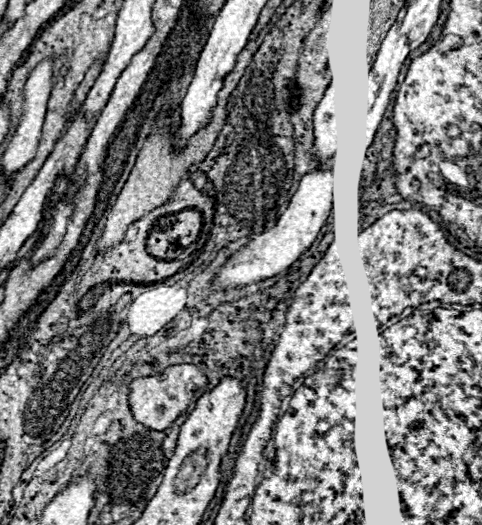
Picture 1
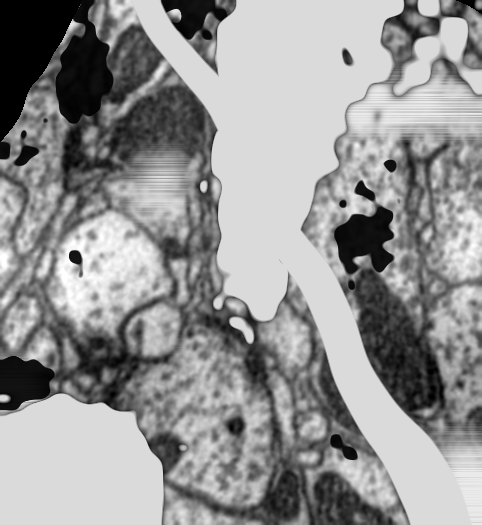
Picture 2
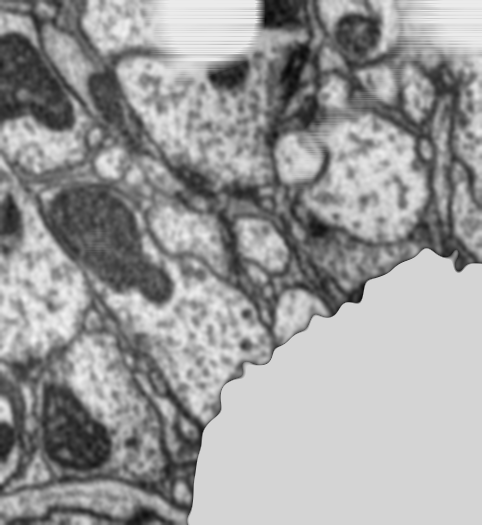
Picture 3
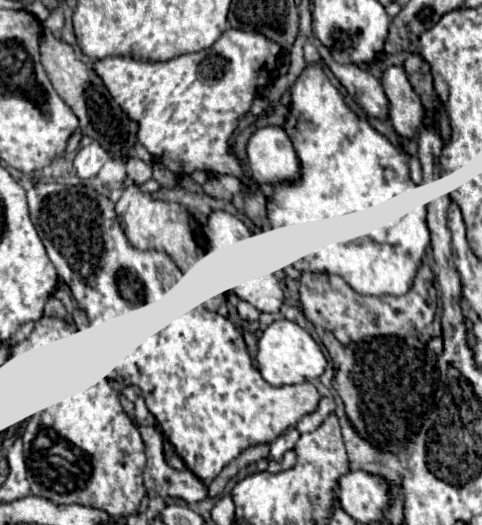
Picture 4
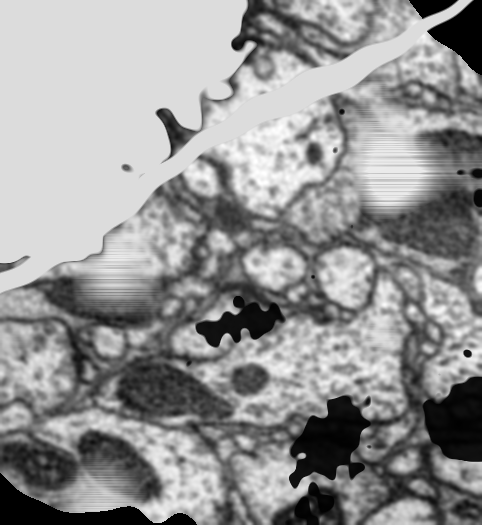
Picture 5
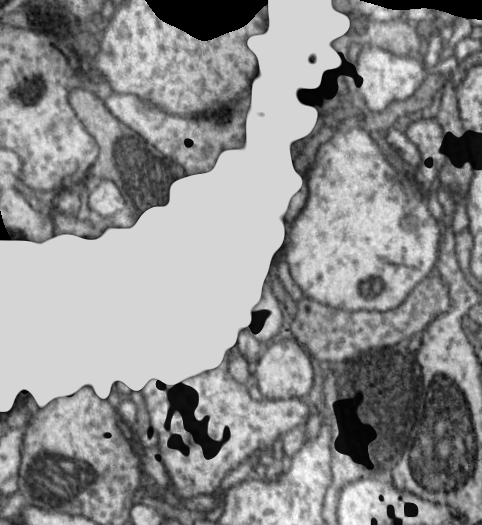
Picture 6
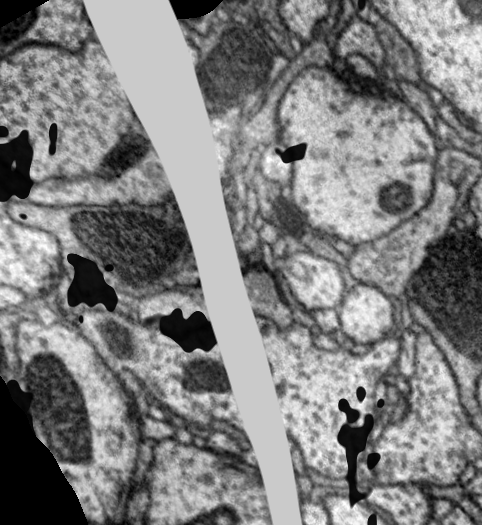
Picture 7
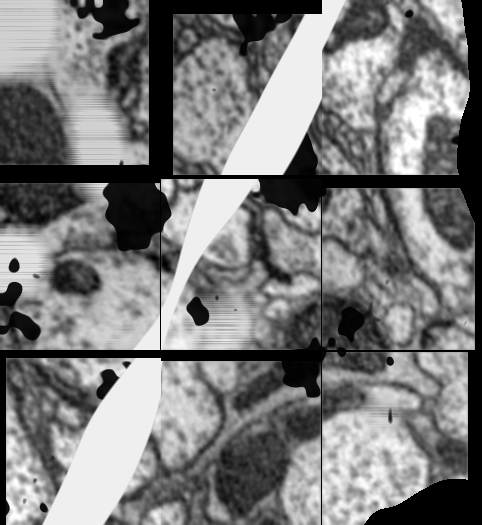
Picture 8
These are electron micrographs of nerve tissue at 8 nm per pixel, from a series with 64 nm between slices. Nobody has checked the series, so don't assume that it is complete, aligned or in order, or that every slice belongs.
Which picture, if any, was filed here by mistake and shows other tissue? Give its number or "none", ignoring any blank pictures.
1

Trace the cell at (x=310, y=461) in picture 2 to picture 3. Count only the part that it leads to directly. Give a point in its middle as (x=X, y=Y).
(x=97, y=135)

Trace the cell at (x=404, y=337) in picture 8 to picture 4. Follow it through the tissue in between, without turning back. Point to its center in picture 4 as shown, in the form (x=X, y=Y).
(x=90, y=161)

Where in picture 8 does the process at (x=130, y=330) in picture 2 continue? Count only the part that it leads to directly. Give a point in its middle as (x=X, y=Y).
(x=219, y=370)

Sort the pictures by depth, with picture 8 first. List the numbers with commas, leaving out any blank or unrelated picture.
8, 7, 6, 5, 4, 3, 2

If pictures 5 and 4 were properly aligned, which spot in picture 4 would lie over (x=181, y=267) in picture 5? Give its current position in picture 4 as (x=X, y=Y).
(x=177, y=160)

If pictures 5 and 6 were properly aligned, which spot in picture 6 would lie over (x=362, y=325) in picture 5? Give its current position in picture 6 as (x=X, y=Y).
(x=252, y=411)

